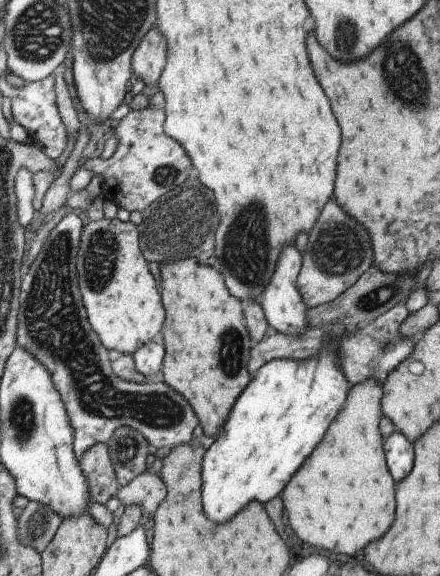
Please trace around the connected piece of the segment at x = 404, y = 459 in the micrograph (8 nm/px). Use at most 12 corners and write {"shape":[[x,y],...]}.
{"shape":[[395,430],[383,439],[390,476],[402,480],[412,468],[411,442]]}

